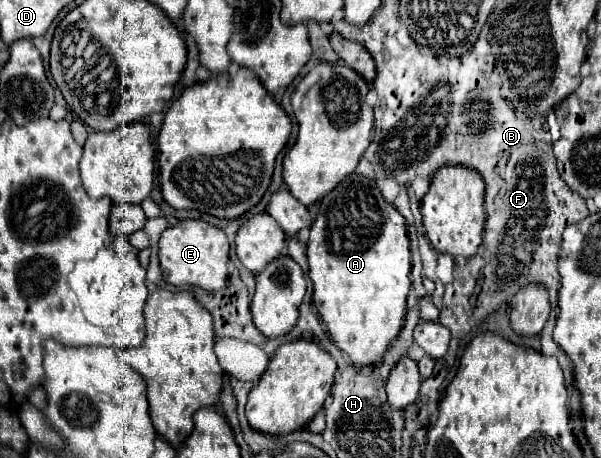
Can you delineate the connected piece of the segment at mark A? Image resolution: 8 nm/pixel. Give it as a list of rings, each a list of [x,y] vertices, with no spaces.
[[[351,174],[343,180],[343,184],[339,184],[339,188],[321,200],[319,214],[311,226],[307,260],[309,278],[313,282],[313,304],[335,346],[353,366],[379,364],[405,322],[405,296],[411,288],[411,252],[405,220],[391,204],[385,202],[375,180]]]

